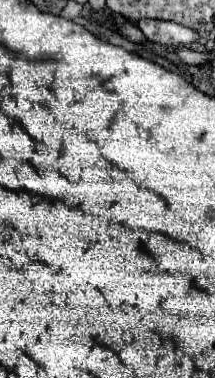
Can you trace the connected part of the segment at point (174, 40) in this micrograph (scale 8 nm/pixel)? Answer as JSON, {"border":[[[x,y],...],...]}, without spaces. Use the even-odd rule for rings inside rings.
{"border":[[[141,20],[139,28],[151,42],[157,42],[157,44],[163,44],[163,46],[183,48],[183,46],[191,46],[199,40],[199,34],[195,30],[179,26],[177,22]]]}

